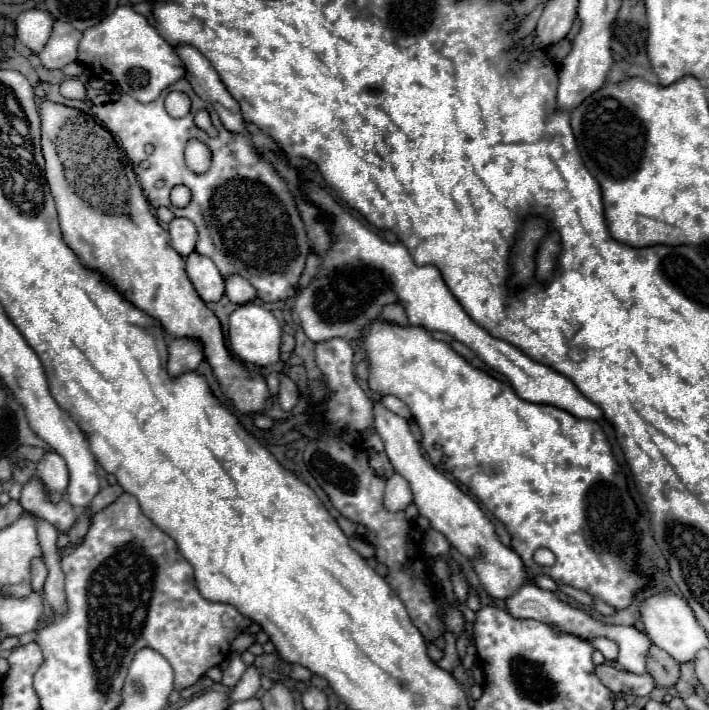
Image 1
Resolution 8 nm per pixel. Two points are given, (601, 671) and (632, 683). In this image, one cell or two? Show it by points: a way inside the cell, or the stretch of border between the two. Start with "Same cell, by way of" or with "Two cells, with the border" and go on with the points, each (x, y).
Same cell, by way of (617, 681)

